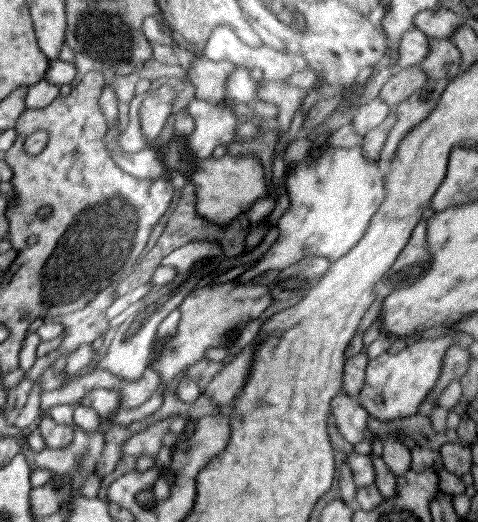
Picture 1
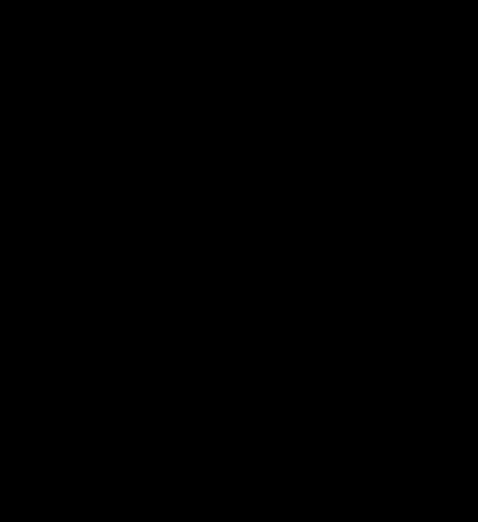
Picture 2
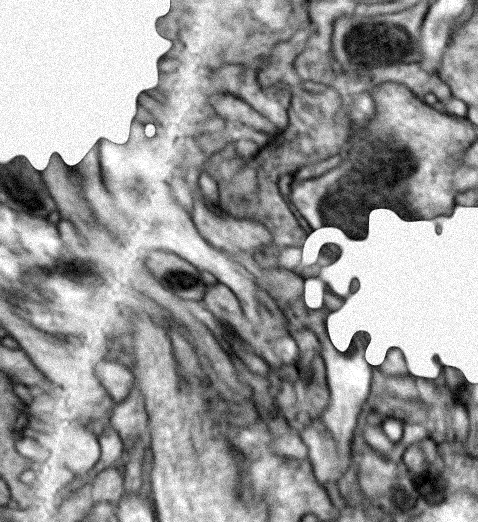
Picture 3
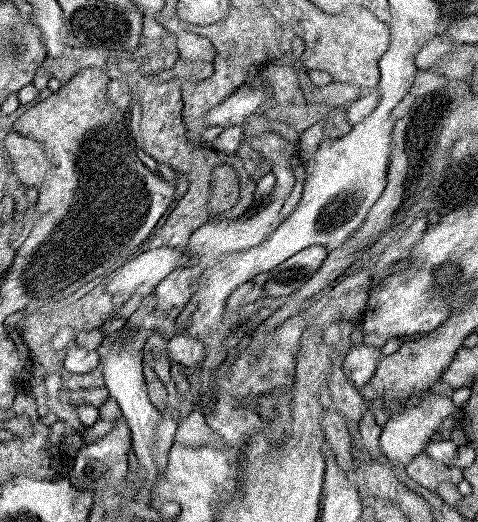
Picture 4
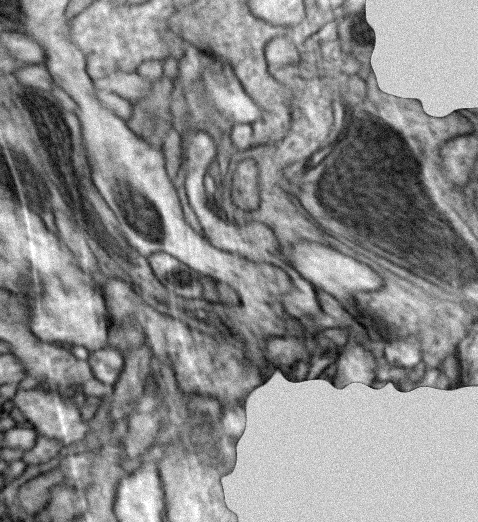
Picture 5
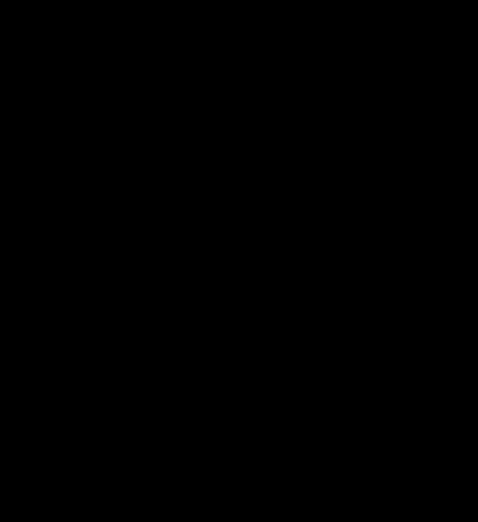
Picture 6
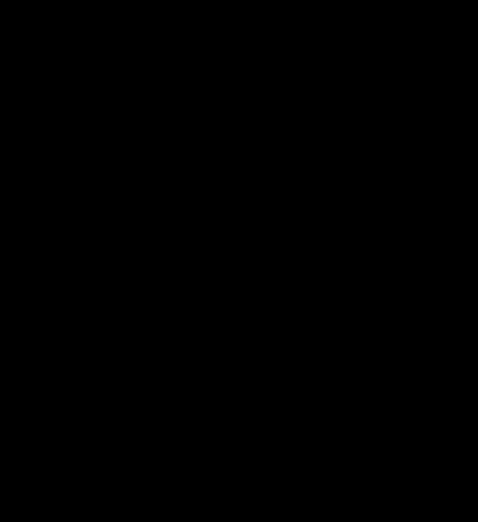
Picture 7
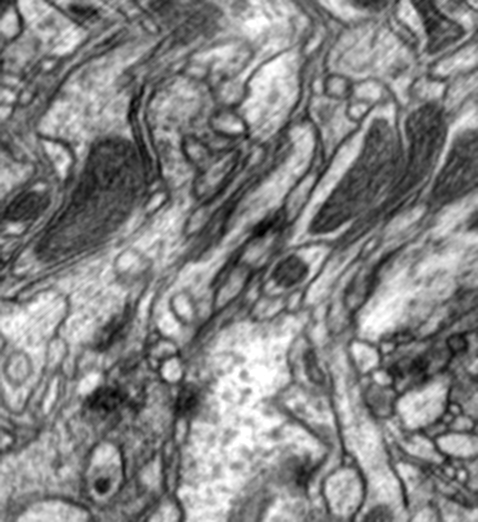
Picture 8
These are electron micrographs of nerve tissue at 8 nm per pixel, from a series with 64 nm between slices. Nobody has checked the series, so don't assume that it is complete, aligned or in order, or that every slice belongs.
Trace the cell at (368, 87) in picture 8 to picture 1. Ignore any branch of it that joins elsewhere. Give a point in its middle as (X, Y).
(289, 99)

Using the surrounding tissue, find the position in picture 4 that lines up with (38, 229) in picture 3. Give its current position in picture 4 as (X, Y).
(447, 226)

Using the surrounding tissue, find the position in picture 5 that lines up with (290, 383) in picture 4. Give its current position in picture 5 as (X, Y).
(183, 386)

